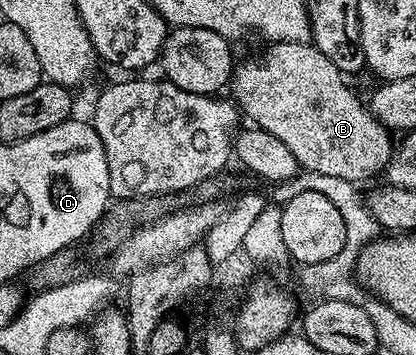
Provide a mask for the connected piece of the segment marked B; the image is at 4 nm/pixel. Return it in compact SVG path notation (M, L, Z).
M272 42L269 48L264 52L260 58L251 58L248 62L243 62L234 67L231 80L229 83L229 90L232 90L233 101L236 106L239 107L240 111L244 115L247 114L252 118L254 125L260 130L269 132L273 136L277 136L277 140L281 140L281 144L285 144L285 148L289 148L289 152L293 152L293 156L300 164L303 170L309 172L321 172L324 176L337 176L341 180L349 180L356 184L362 184L366 178L371 178L375 173L386 171L387 164L391 160L393 153L393 138L392 131L388 130L387 127L383 126L378 120L375 119L374 114L371 113L368 103L363 102L354 94L353 91L347 87L347 82L343 79L340 63L329 60L329 56L325 56L325 52L318 50L311 42Z

